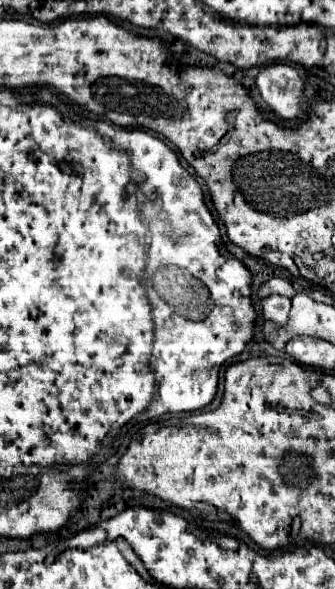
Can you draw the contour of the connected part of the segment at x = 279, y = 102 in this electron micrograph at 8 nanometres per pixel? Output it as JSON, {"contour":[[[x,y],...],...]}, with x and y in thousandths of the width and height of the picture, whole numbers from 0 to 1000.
{"contour":[[[812,109],[764,132],[776,163],[836,200],[884,200],[907,170],[907,143],[890,122],[854,109]]]}

